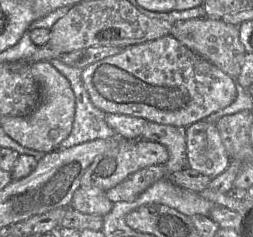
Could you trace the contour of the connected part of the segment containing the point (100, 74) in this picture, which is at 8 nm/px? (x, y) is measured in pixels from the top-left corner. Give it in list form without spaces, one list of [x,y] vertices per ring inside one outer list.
[[[171,35],[124,48],[84,68],[81,77],[92,103],[105,113],[140,117],[148,122],[184,128],[229,106],[237,96],[230,76]]]

